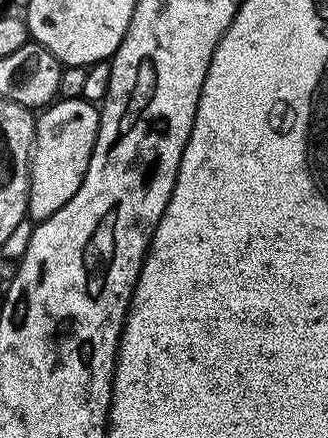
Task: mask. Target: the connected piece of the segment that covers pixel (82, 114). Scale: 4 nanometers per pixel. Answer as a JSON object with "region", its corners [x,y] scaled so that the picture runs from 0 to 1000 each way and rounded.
{"region":[[[250,219],[171,228],[107,269],[107,329],[95,345],[95,402],[82,434],[82,495],[107,509],[174,491],[247,427],[302,306],[305,251]]]}

